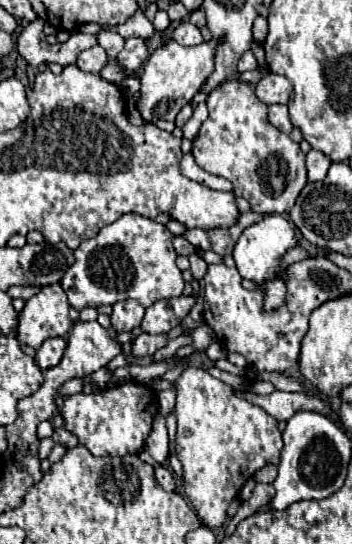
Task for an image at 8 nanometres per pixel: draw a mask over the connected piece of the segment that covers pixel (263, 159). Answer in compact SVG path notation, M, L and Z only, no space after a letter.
M230 79L214 89L208 99L208 119L202 123L198 137L192 141L196 163L214 175L234 183L234 193L250 201L258 213L288 213L306 185L306 155L286 133L272 127L268 107L254 95L254 85Z

